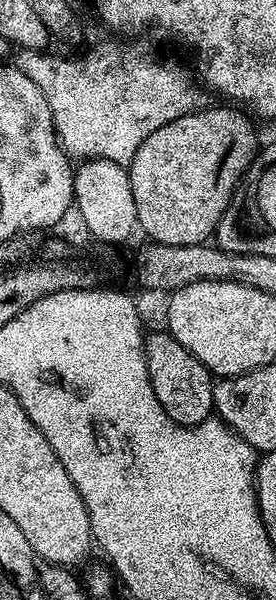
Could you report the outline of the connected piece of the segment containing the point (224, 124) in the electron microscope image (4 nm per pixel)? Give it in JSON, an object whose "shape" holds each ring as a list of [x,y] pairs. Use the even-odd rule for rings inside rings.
{"shape":[[[206,109],[203,113],[199,111],[186,111],[182,116],[175,117],[172,123],[152,131],[144,143],[136,151],[134,157],[129,158],[128,170],[131,181],[132,197],[135,199],[136,215],[138,216],[137,224],[140,229],[147,233],[151,242],[160,245],[200,245],[207,240],[206,237],[215,232],[218,228],[218,221],[222,218],[222,212],[230,205],[230,198],[234,196],[234,190],[237,189],[239,181],[246,176],[247,169],[251,168],[252,162],[256,156],[254,149],[254,129],[246,121],[241,121],[236,114],[230,109]]]}

